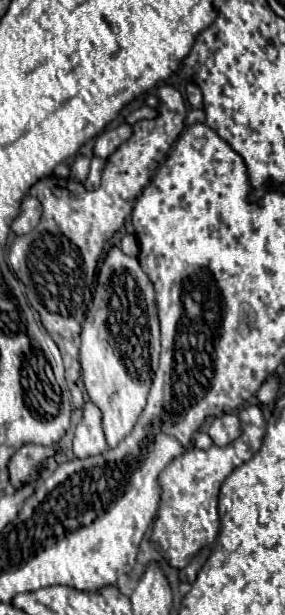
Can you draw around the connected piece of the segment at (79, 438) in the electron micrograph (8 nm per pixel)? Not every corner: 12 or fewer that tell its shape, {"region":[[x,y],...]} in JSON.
{"region":[[87,400],[75,428],[73,454],[107,450],[99,408]]}

